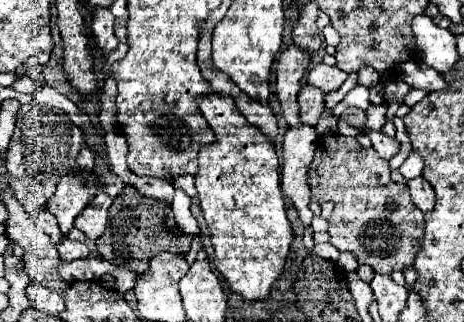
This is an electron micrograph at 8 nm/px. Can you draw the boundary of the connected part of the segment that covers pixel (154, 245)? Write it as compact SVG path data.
M125 186L119 196L115 196L111 210L109 210L109 226L105 234L95 242L99 254L117 266L125 266L135 276L149 270L149 262L159 252L173 252L173 254L187 254L195 236L185 234L173 218L171 206L163 200L147 198L137 188Z

